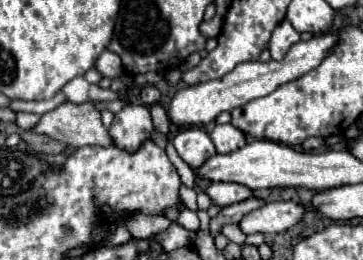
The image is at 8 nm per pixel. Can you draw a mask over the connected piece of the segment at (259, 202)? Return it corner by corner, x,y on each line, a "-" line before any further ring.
252,197
252,199
246,199
246,201
240,201
240,203
234,203
234,205
228,205
220,211
218,217
214,217
210,221
210,231
212,235
218,235
220,233
220,227
224,223
240,223
242,217
254,209
260,209
262,205
266,203
266,199
258,199
258,197

